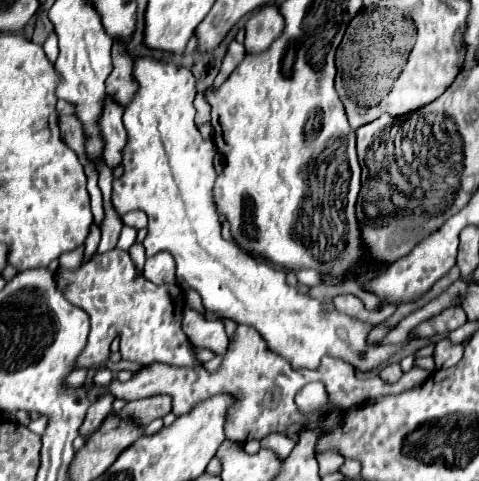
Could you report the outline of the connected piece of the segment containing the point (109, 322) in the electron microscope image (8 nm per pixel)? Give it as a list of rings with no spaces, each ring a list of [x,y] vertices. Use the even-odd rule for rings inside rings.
[[[118,248],[92,256],[80,270],[58,268],[56,286],[68,302],[82,308],[90,318],[90,334],[84,350],[76,358],[74,368],[90,368],[98,362],[106,362],[110,354],[110,342],[120,334],[122,360],[152,364],[164,362],[172,366],[200,366],[186,334],[182,332],[182,292],[174,284],[156,286],[146,278],[138,278],[136,268],[128,256]]]

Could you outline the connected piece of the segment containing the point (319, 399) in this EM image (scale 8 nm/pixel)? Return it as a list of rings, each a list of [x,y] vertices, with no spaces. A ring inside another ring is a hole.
[[[312,382],[302,386],[294,398],[296,406],[302,410],[302,412],[312,412],[314,408],[322,408],[326,406],[326,400],[328,400],[328,394],[324,385],[321,382]]]

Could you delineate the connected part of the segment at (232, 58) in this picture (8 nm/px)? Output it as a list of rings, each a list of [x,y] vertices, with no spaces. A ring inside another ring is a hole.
[[[232,40],[232,42],[228,44],[226,56],[224,56],[224,60],[222,60],[222,68],[220,68],[220,72],[218,72],[218,76],[216,76],[212,88],[218,88],[218,86],[220,86],[220,84],[230,76],[230,72],[240,64],[240,58],[244,58],[244,54],[246,54],[244,46],[238,44],[236,40]]]

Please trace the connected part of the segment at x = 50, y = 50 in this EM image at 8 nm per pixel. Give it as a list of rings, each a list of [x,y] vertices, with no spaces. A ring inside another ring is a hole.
[[[50,34],[46,44],[44,44],[44,52],[46,52],[46,58],[54,64],[56,58],[58,58],[58,42],[56,42],[56,34]]]

